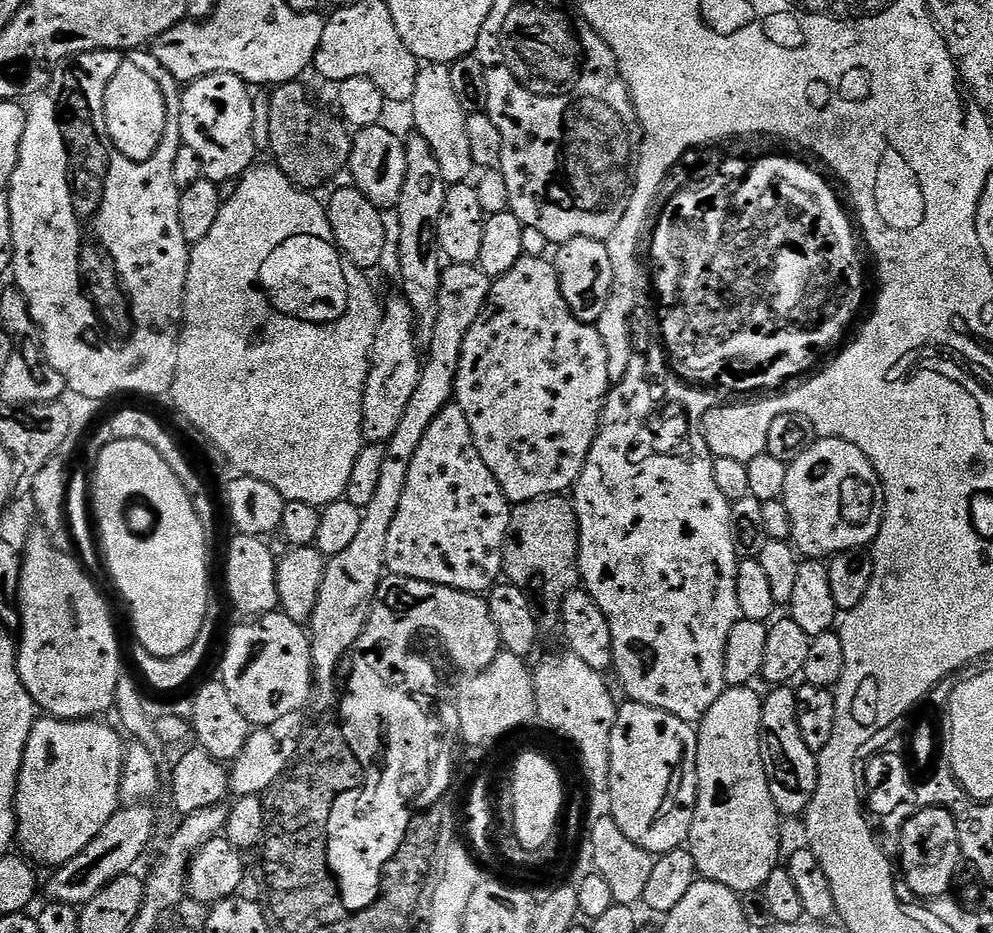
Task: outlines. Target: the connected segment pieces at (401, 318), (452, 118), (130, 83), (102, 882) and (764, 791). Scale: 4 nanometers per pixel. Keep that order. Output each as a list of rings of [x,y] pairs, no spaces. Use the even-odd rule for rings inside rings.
[[[396,294],[388,301],[383,301],[380,329],[372,347],[368,380],[364,384],[362,434],[367,443],[384,444],[392,437],[394,430],[398,430],[406,405],[414,390],[418,390],[421,367],[422,352],[416,335],[416,313],[404,295]]]
[[[425,63],[421,67],[410,107],[412,120],[416,123],[415,131],[426,138],[426,142],[430,142],[430,150],[434,150],[434,158],[438,158],[438,167],[442,170],[445,184],[451,186],[465,183],[469,179],[468,175],[474,172],[470,138],[466,138],[469,113],[462,110],[458,97],[454,94],[449,65]]]
[[[133,59],[121,61],[103,95],[103,113],[112,145],[131,161],[148,161],[165,136],[166,110],[161,81],[141,68]]]
[[[132,802],[120,806],[102,827],[100,833],[76,857],[57,867],[48,880],[48,892],[57,904],[83,906],[119,876],[127,876],[144,856],[152,835],[156,832],[156,816],[144,802]],[[129,807],[129,808],[126,808]]]
[[[752,686],[743,688],[725,687],[723,694],[718,698],[718,702],[714,702],[714,706],[710,706],[710,710],[706,710],[706,714],[698,722],[696,733],[696,745],[698,746],[698,754],[696,755],[696,809],[694,810],[694,822],[690,826],[690,834],[686,845],[696,863],[696,871],[703,879],[718,882],[737,894],[763,889],[766,878],[770,878],[770,874],[782,860],[782,852],[780,856],[780,823],[782,823],[782,817],[779,810],[776,809],[774,794],[770,794],[770,782],[766,778],[766,770],[762,762],[762,750],[760,749],[760,723],[762,722],[764,701],[761,693],[756,693],[754,689],[755,687]]]

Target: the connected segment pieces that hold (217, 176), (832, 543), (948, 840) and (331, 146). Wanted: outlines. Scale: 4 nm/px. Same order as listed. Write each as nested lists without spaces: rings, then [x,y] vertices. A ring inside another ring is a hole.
[[[210,74],[191,81],[182,92],[180,139],[186,147],[193,147],[201,159],[203,175],[215,184],[235,181],[253,167],[258,149],[252,137],[254,110],[253,93],[242,78],[234,74]]]
[[[833,436],[817,439],[810,450],[806,450],[806,454],[788,465],[786,490],[782,499],[786,510],[790,510],[791,543],[804,558],[831,558],[846,550],[868,548],[880,533],[884,521],[884,487],[870,458],[866,458],[858,446]]]
[[[940,805],[916,812],[904,824],[898,858],[902,860],[904,880],[913,897],[939,899],[951,891],[962,854],[958,827],[956,817]]]
[[[303,83],[278,84],[270,92],[270,142],[268,148],[274,159],[275,167],[290,178],[298,188],[317,190],[327,180],[332,180],[340,171],[348,168],[348,159],[352,156],[353,133],[335,111],[327,112],[312,101],[312,96],[303,88]]]

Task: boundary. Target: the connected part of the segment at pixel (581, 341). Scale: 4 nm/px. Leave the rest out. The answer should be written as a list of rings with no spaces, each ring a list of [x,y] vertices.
[[[525,254],[505,276],[495,277],[488,301],[478,322],[470,326],[470,334],[466,334],[466,342],[462,342],[462,358],[458,362],[454,403],[460,407],[462,414],[466,414],[466,422],[470,422],[470,430],[474,434],[478,454],[482,454],[482,462],[486,462],[490,474],[494,474],[509,504],[515,506],[543,496],[558,496],[567,493],[575,485],[586,466],[586,458],[590,454],[592,443],[599,433],[600,417],[604,414],[604,402],[608,398],[609,391],[608,359],[600,331],[595,326],[584,324],[578,318],[574,318],[570,306],[566,306],[566,298],[562,298],[555,263],[551,259],[543,260],[540,256]]]

